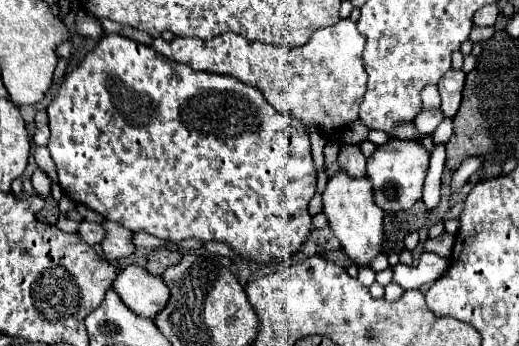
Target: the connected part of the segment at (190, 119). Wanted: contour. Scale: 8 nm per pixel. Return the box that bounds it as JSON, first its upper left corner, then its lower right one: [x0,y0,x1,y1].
[48,35,318,263]

